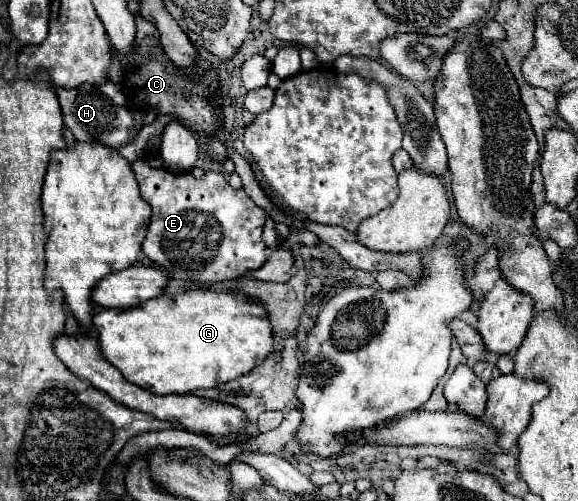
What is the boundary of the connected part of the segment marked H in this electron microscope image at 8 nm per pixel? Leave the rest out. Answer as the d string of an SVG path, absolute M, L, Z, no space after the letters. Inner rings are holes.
M82 84L78 88L56 88L56 96L58 96L60 106L62 106L64 124L76 136L78 142L120 148L120 146L130 144L134 134L140 130L140 126L134 126L132 112L124 106L112 104L112 100L108 96L104 96L96 86ZM84 88L90 88L90 92L84 92Z

